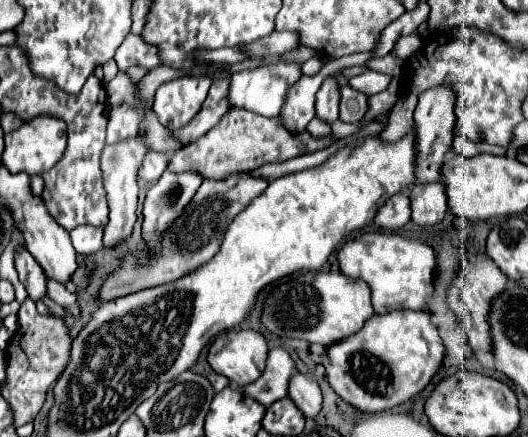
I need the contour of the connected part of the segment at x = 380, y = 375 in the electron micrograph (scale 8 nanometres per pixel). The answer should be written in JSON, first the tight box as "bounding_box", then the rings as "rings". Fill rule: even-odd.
{"bounding_box":[326,310,444,412],"rings":[[[398,310],[398,312],[388,312],[388,314],[374,314],[362,330],[358,330],[354,336],[348,336],[346,340],[340,340],[326,350],[326,378],[334,392],[354,408],[362,412],[380,412],[394,408],[398,404],[408,402],[414,394],[422,392],[436,370],[440,368],[444,358],[444,346],[440,340],[440,334],[436,326],[430,322],[430,314],[422,310]]]}

